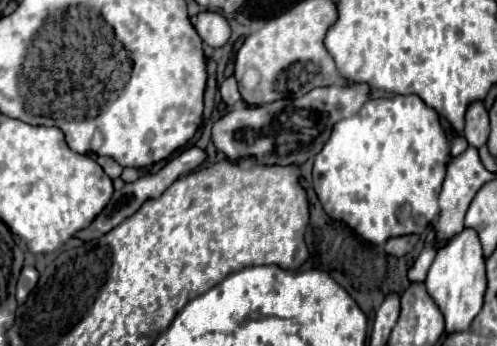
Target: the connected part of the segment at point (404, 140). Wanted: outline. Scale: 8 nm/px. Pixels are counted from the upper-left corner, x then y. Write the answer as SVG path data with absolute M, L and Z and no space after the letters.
M407 94L373 98L367 100L355 116L345 118L333 126L331 138L315 156L313 190L331 218L343 220L373 244L385 244L385 240L391 236L421 234L433 224L439 212L437 198L445 178L447 156L449 144L445 138L445 128L437 112L429 108L419 96Z

